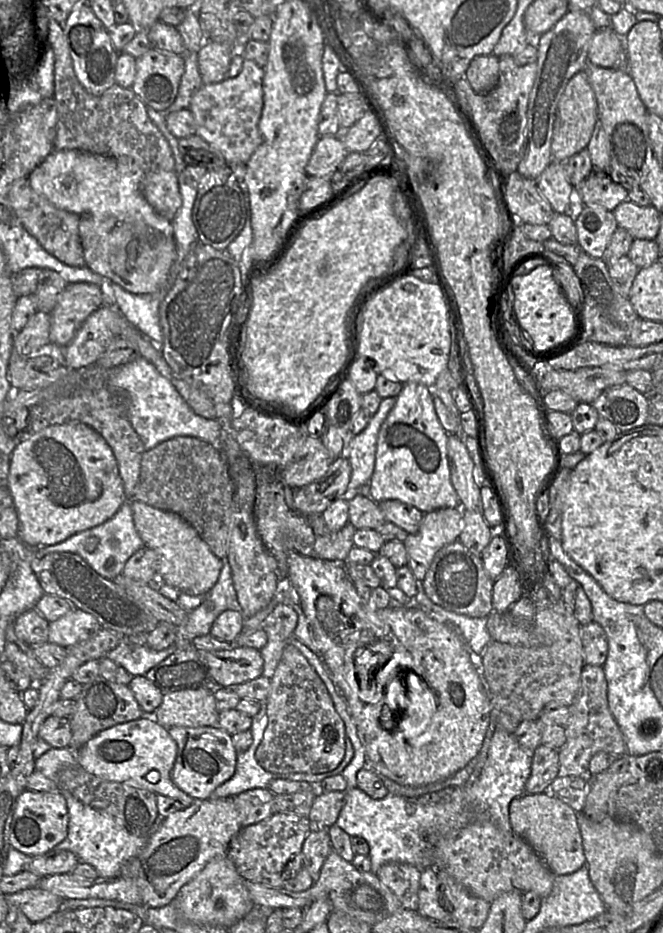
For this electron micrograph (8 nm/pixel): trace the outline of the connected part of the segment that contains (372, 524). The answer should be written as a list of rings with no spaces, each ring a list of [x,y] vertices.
[[[350,493],[347,498],[349,522],[356,529],[376,530],[386,523],[378,503],[376,503],[369,495]]]

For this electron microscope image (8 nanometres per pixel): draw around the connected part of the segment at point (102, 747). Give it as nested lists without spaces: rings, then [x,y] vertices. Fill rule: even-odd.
[[[152,716],[115,725],[99,732],[77,750],[77,763],[87,772],[104,780],[135,785],[155,794],[174,798],[188,807],[195,799],[179,789],[171,779],[177,743],[169,735],[168,729]]]

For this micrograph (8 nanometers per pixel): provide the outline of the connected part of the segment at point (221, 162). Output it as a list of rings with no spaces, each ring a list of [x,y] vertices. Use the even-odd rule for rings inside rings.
[[[199,135],[178,139],[178,149],[187,165],[201,166],[207,170],[229,165],[223,154]]]

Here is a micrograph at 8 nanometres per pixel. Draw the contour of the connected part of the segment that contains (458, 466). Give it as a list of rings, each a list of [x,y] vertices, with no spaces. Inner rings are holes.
[[[448,434],[447,454],[451,483],[459,496],[460,508],[480,511],[480,488],[484,484],[478,480],[473,459],[458,436]]]

